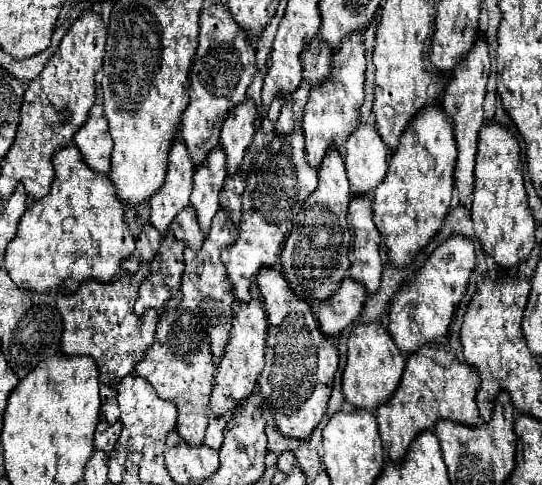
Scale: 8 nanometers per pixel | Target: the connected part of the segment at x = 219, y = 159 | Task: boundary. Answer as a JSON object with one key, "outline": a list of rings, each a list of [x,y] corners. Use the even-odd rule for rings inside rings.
{"outline":[[[221,147],[211,151],[211,155],[207,157],[207,163],[203,163],[203,167],[195,167],[191,205],[197,211],[197,219],[199,219],[199,225],[205,235],[211,227],[211,219],[215,217],[215,213],[219,209],[219,191],[223,187],[225,175],[227,175],[227,167],[225,167]]]}

